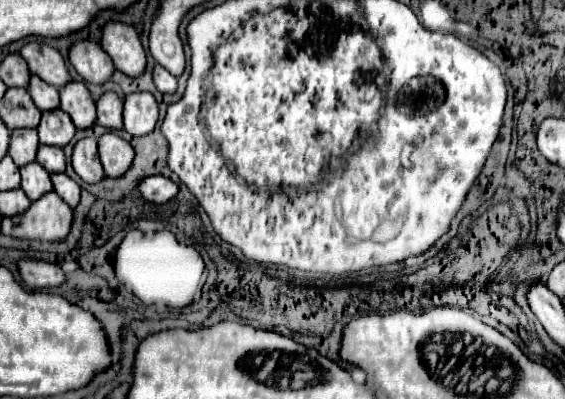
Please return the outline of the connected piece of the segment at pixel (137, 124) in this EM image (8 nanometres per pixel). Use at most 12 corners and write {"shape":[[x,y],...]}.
{"shape":[[152,93],[124,101],[124,129],[132,137],[154,131],[158,103]]}

